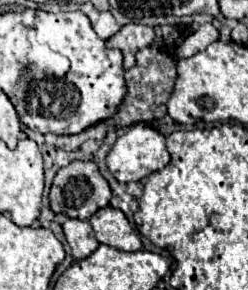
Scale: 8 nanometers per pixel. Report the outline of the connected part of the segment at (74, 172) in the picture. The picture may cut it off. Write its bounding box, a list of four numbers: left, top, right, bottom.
[50,160,112,220]

